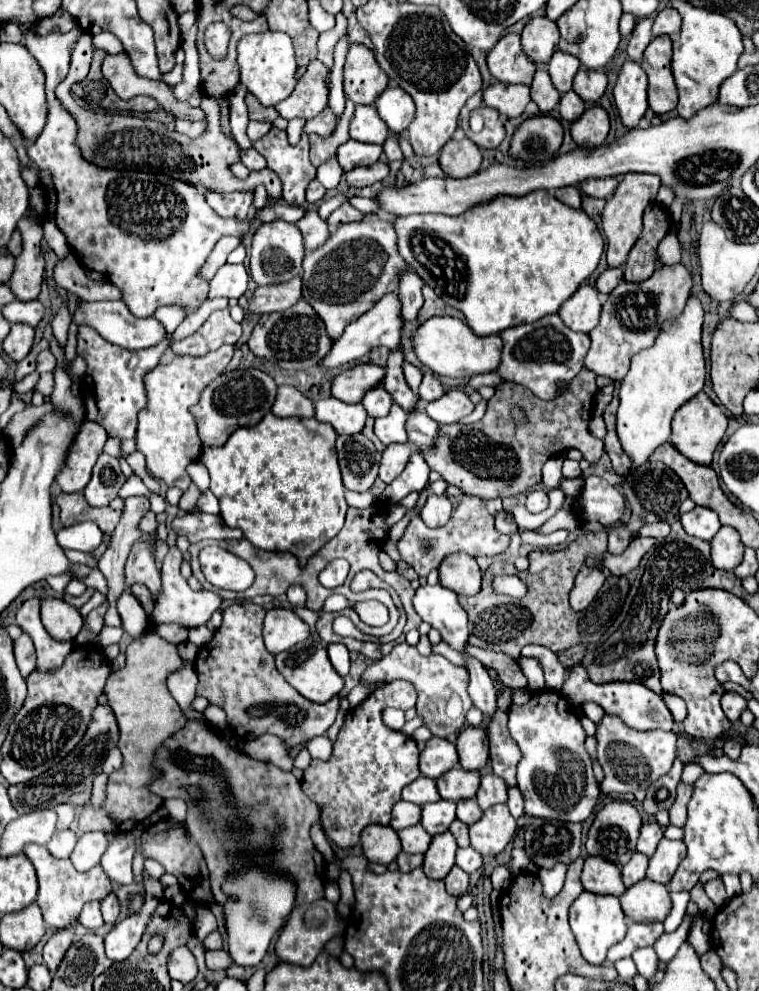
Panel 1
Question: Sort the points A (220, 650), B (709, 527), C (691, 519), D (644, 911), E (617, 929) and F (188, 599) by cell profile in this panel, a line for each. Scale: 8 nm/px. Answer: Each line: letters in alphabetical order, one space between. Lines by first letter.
A
B C
D
E
F

